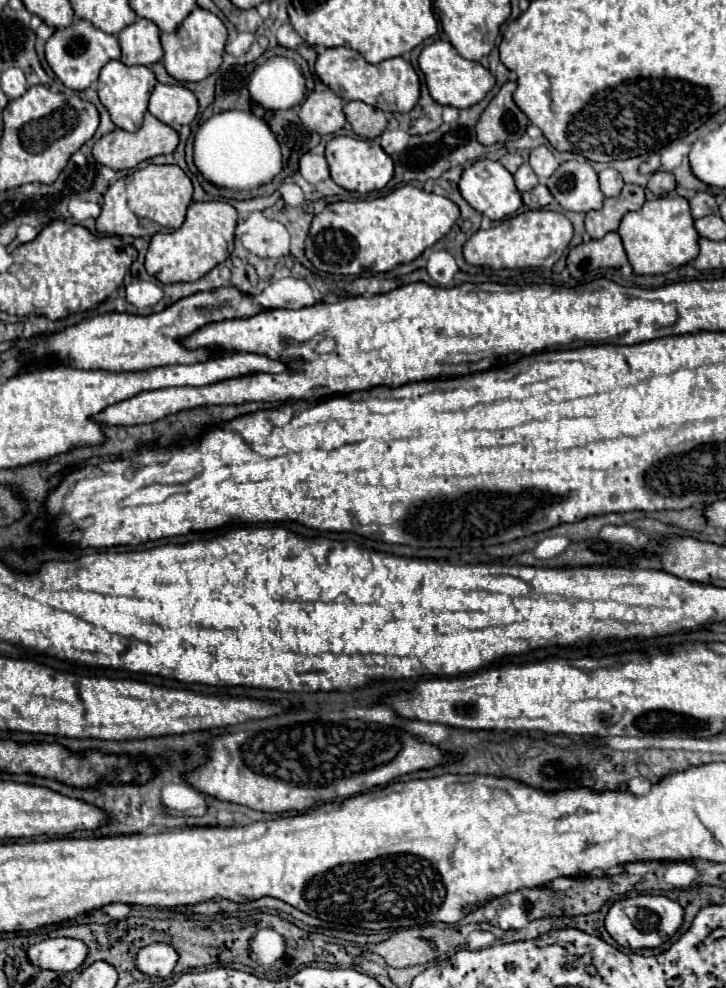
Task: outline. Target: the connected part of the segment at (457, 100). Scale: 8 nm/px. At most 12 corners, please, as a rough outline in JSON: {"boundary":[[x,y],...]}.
{"boundary":[[450,41],[420,53],[432,99],[466,109],[494,87],[494,75],[458,55]]}

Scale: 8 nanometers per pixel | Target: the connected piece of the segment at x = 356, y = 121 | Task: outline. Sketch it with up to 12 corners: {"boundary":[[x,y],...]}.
{"boundary":[[348,101],[344,115],[352,131],[376,139],[388,125],[384,111]]}

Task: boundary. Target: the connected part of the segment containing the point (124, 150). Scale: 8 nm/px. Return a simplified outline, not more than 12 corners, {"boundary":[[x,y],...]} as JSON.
{"boundary":[[146,111],[136,133],[114,129],[92,155],[114,171],[172,153],[178,133]]}

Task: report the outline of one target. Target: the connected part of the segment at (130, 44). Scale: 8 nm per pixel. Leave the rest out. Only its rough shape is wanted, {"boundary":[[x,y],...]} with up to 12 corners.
{"boundary":[[136,19],[118,35],[124,65],[162,61],[160,29]]}

